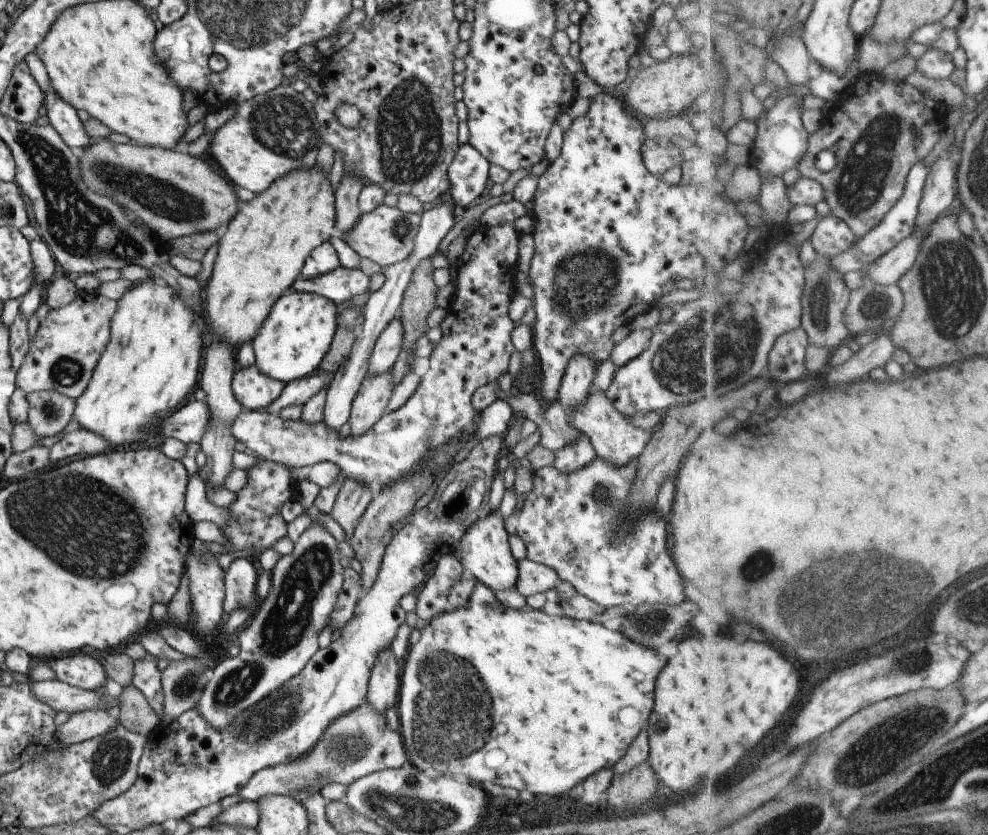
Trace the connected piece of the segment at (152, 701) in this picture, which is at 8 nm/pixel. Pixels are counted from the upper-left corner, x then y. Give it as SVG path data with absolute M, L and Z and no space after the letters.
M147 655L141 661L133 661L131 685L145 698L147 705L155 715L162 714L163 698L160 686L160 672L155 663L157 658Z

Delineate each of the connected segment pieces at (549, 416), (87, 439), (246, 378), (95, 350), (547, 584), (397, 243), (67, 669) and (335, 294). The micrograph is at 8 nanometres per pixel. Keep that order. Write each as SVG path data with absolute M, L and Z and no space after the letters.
M500 389L497 398L505 400L513 414L524 414L535 424L536 431L541 435L540 444L551 454L580 438L580 433L558 401L551 406L542 406L534 393L503 392Z
M73 429L67 432L48 449L48 462L61 462L61 460L71 460L71 458L81 458L81 456L99 455L111 448L99 437L87 430Z
M254 365L240 368L232 375L230 390L234 400L243 411L258 411L267 408L278 398L284 385L261 375Z
M95 294L93 298L76 296L70 304L67 304L67 307L63 306L53 312L49 311L38 326L33 341L29 343L29 349L21 367L16 371L14 377L16 388L24 394L34 391L56 391L69 399L77 399L89 383L97 360L100 360L102 353L106 350L106 345L110 340L110 321L117 308L117 301Z
M528 559L517 562L517 575L513 588L523 597L553 589L558 578L551 568Z
M380 205L372 212L359 215L353 229L341 238L359 257L367 258L381 267L403 261L413 249L413 240L420 221L420 214L402 213L397 208Z
M73 654L73 656L65 656L65 658L48 659L43 663L49 666L60 682L79 689L97 691L108 680L101 662L97 662L95 658L89 658L87 654Z
M338 267L309 281L296 279L290 291L314 293L323 296L333 304L339 304L367 293L369 279L359 269Z

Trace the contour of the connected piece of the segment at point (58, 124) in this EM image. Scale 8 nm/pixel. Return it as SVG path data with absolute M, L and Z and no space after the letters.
M52 88L44 92L44 104L47 109L49 125L55 130L60 140L71 150L78 151L89 147L93 138L87 136L83 124L77 118L76 111L69 104L62 102Z

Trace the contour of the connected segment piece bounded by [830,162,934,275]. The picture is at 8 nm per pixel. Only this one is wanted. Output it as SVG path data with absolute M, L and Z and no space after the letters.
M934 163L930 166L921 164L913 164L910 171L908 183L906 184L906 192L901 201L887 214L887 217L872 232L869 232L864 238L859 238L853 248L848 249L843 255L837 256L830 260L830 270L835 273L844 275L846 272L861 271L867 266L872 266L881 256L887 254L896 248L903 240L906 240L914 232L915 222L918 211L922 202L924 189L927 180L930 178Z

